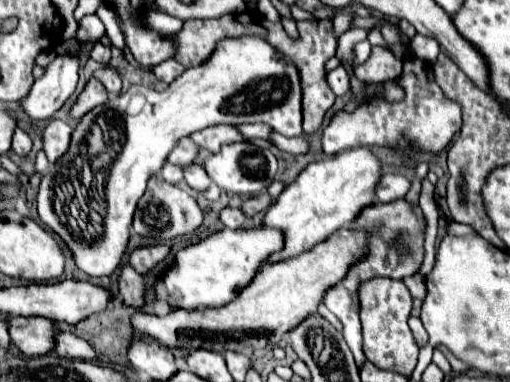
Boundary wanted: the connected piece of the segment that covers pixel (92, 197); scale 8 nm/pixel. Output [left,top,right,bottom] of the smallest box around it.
[39,35,301,277]

